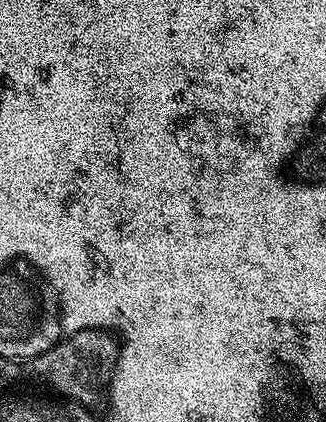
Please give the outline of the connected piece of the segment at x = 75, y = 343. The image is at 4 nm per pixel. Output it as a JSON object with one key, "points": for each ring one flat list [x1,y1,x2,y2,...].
{"points":[[74,331,62,338,47,353,35,361,37,375,45,383,50,383,59,394,65,395,72,402,82,405,94,405,102,402,113,372,119,362,119,339,116,334,107,331]]}

